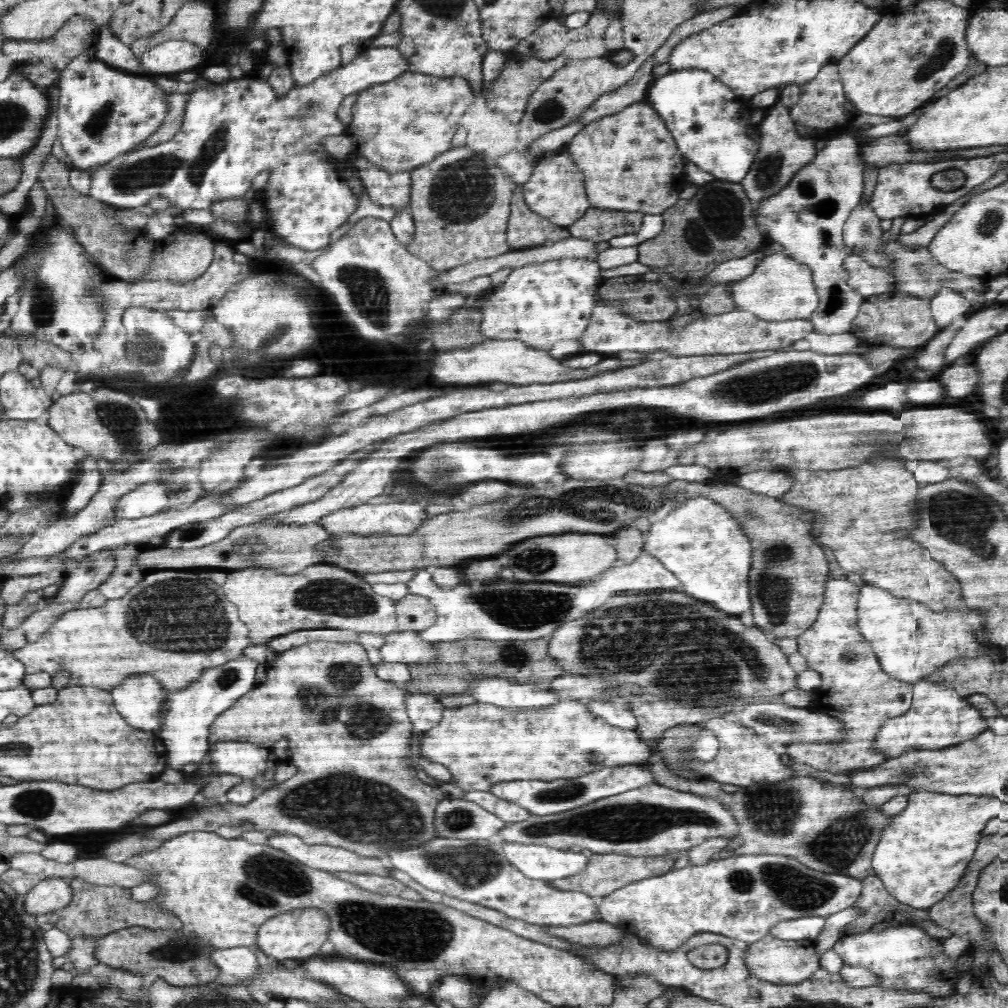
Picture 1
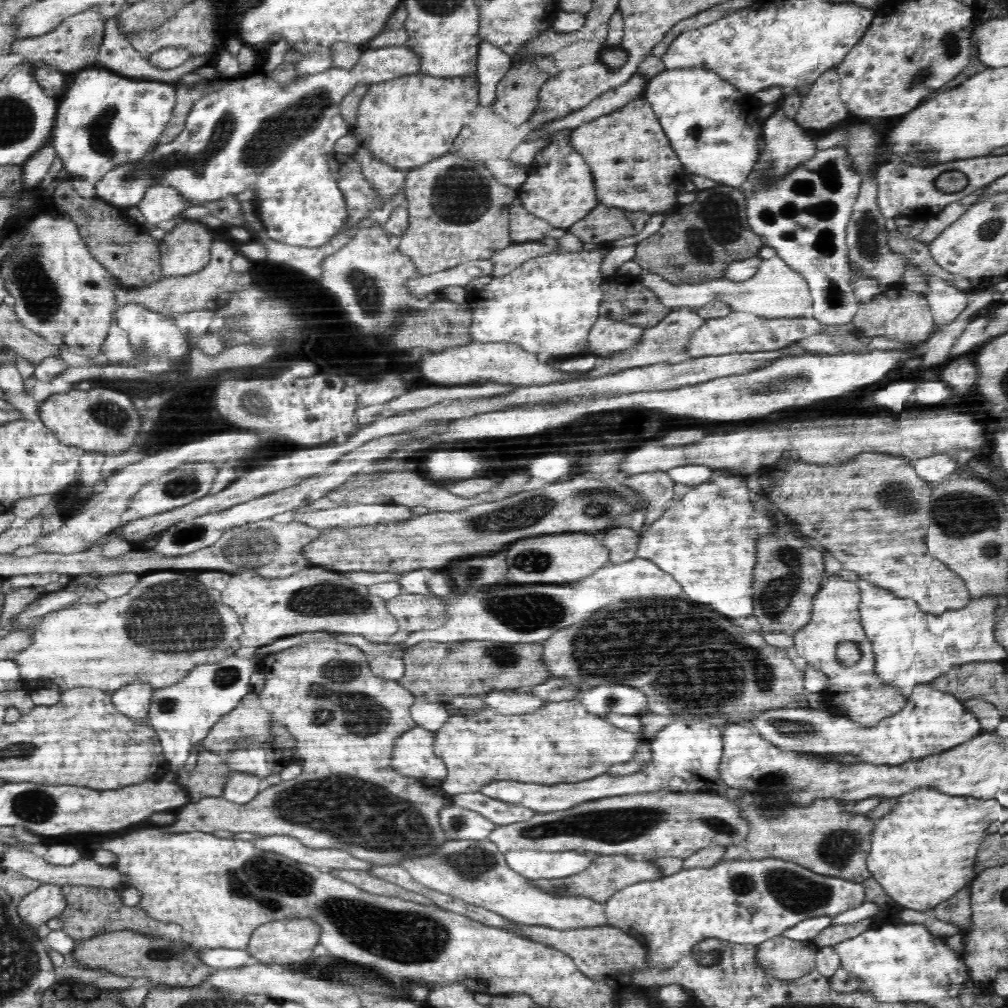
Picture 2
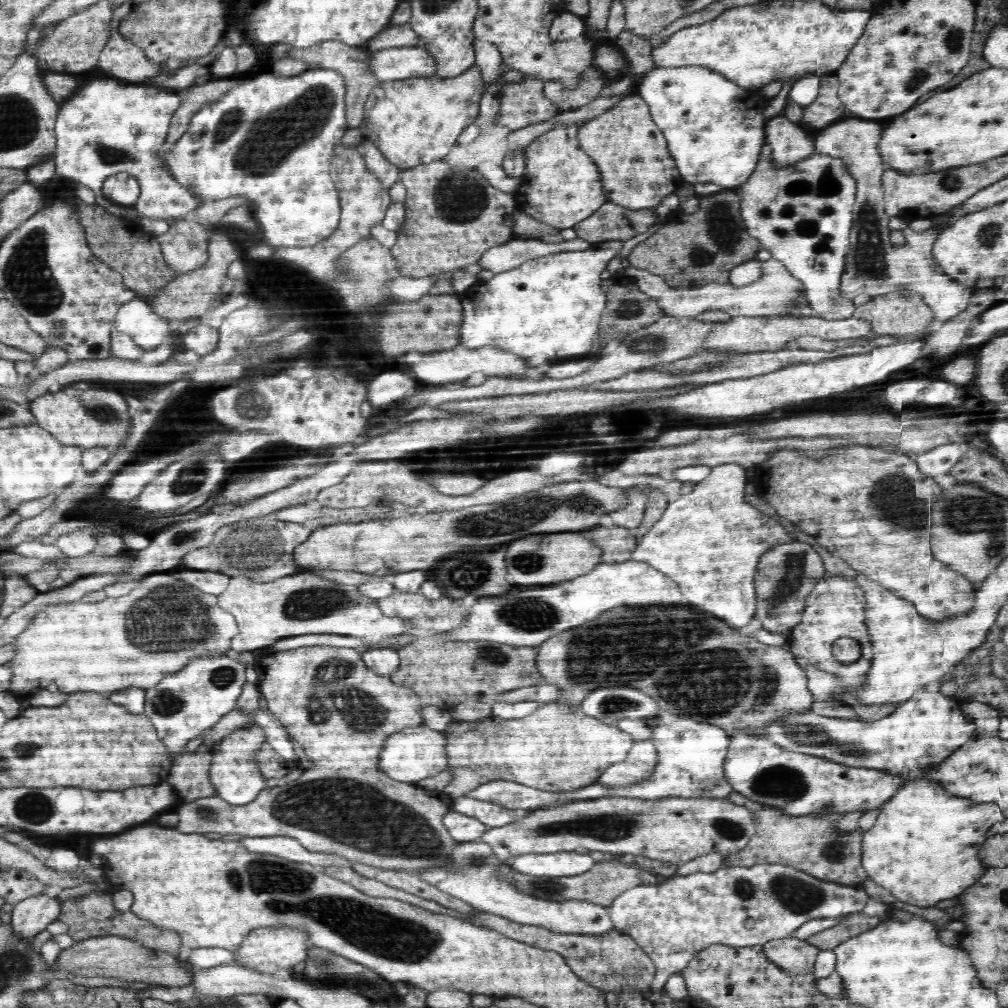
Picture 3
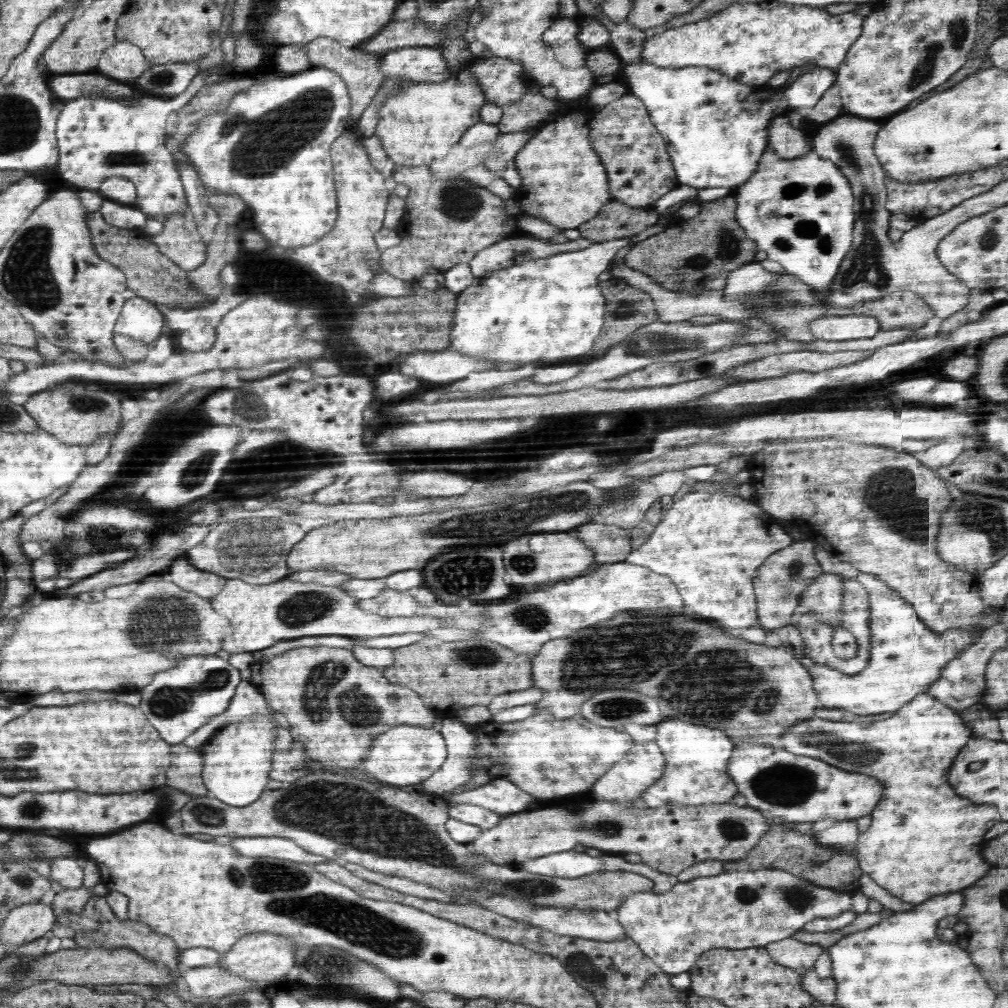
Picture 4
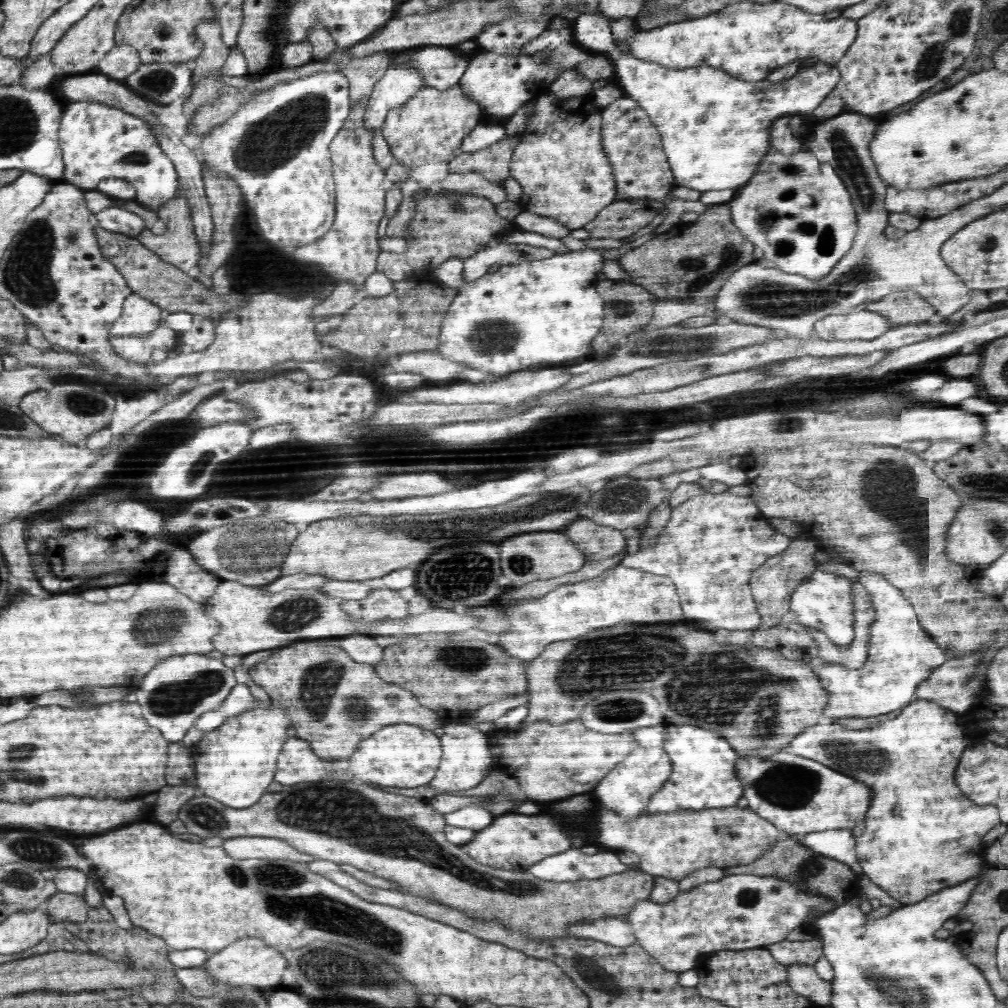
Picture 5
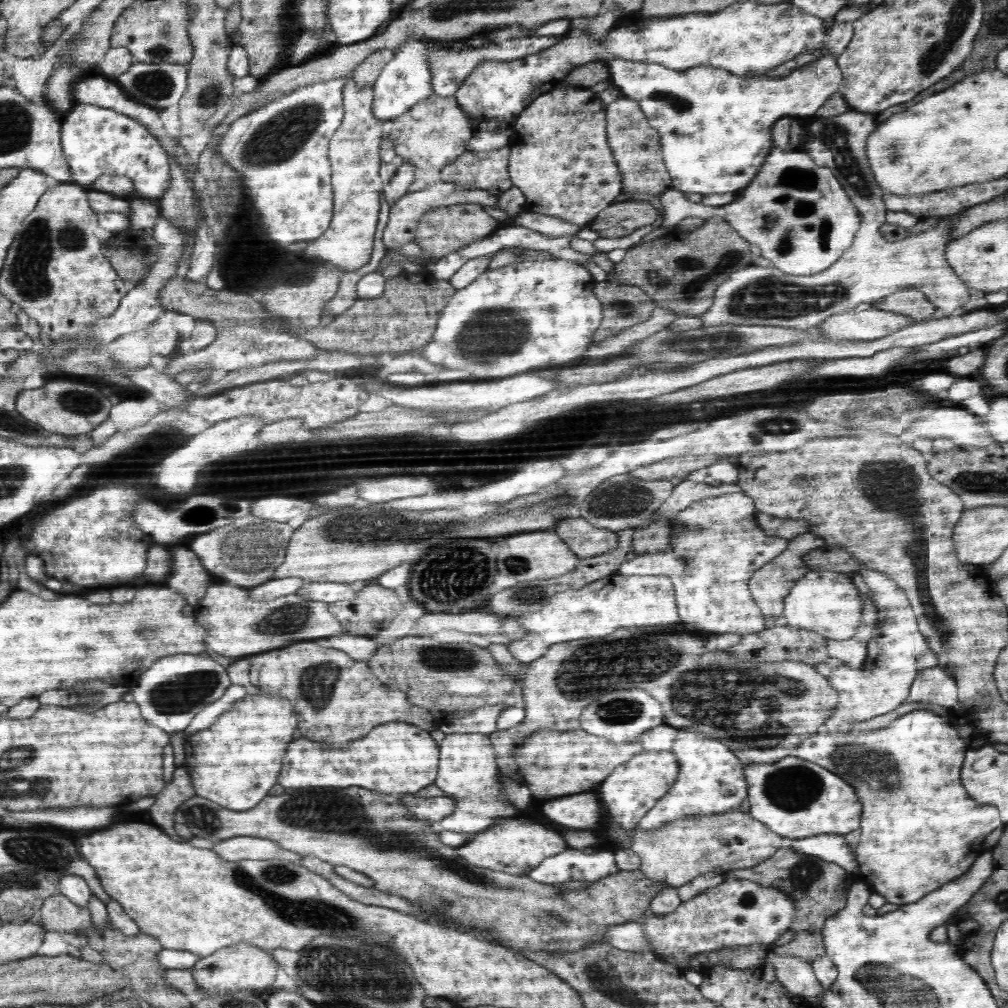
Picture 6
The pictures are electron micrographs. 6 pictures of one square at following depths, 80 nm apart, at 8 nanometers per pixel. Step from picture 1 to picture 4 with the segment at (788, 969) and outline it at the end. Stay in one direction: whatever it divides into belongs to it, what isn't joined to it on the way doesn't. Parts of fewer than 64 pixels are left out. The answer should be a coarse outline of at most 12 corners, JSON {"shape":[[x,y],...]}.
{"shape":[[791,936],[766,944],[778,965],[804,974],[823,952]]}

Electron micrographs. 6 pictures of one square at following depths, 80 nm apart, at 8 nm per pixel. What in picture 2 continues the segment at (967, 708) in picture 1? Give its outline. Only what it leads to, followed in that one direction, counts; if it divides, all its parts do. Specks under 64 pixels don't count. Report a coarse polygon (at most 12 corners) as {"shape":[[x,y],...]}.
{"shape":[[916,684],[900,712],[864,727],[810,708],[754,720],[784,752],[892,767],[968,742],[978,719]]}

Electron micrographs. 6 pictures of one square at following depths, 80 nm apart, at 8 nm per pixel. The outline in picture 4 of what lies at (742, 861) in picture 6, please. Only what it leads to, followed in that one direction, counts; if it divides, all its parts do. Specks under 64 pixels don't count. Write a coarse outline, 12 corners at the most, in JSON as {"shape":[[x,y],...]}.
{"shape":[[594,800],[506,816],[468,848],[520,869],[586,848],[677,876],[744,860],[772,823],[733,803]]}

